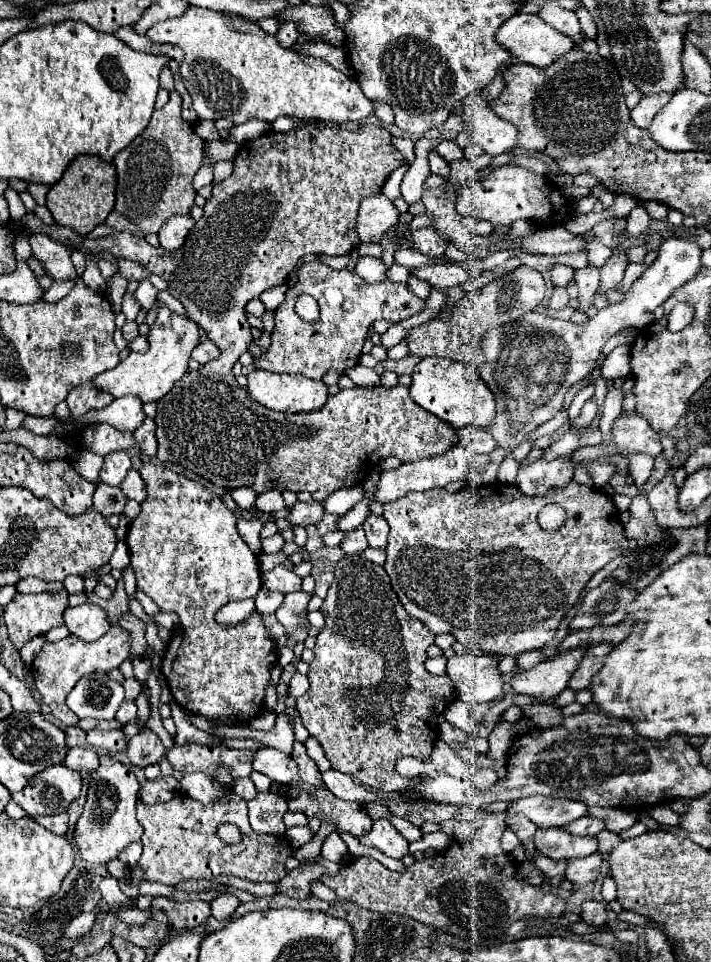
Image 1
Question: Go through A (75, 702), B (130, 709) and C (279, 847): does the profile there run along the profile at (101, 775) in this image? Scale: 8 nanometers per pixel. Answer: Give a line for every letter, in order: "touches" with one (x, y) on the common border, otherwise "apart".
A: apart
B: apart
C: touches (138, 822)

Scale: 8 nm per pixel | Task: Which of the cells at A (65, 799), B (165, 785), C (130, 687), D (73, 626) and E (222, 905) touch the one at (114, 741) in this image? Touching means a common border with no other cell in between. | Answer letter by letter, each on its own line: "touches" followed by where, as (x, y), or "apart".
A: apart
B: apart
C: apart
D: apart
E: apart

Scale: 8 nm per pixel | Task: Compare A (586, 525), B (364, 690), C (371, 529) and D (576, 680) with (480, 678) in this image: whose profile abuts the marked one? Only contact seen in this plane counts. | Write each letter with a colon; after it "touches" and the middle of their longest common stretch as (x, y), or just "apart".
A: touches (482, 655)
B: touches (449, 678)
C: apart
D: apart

